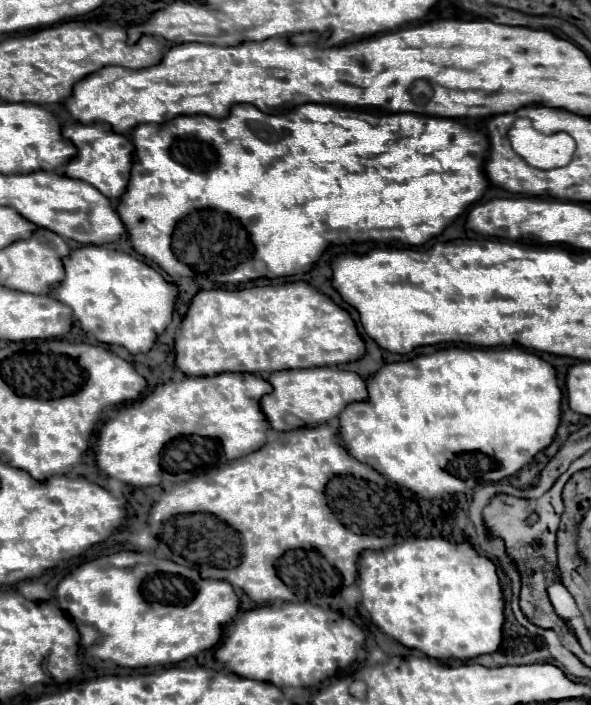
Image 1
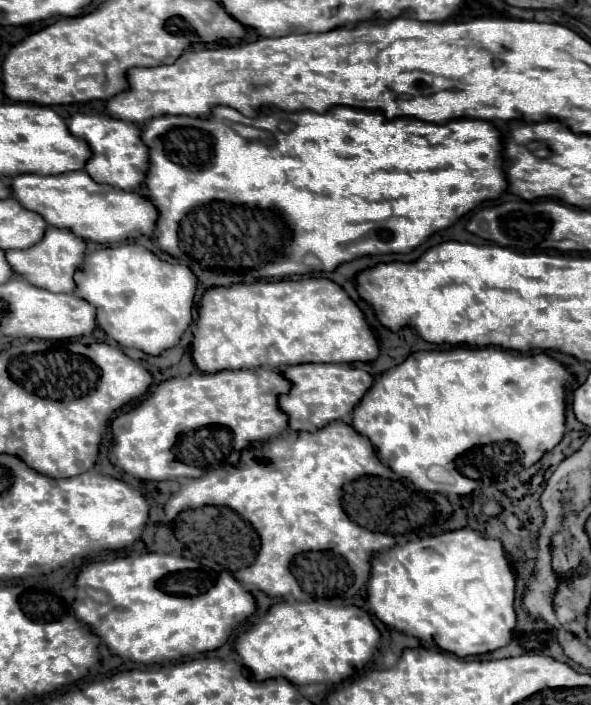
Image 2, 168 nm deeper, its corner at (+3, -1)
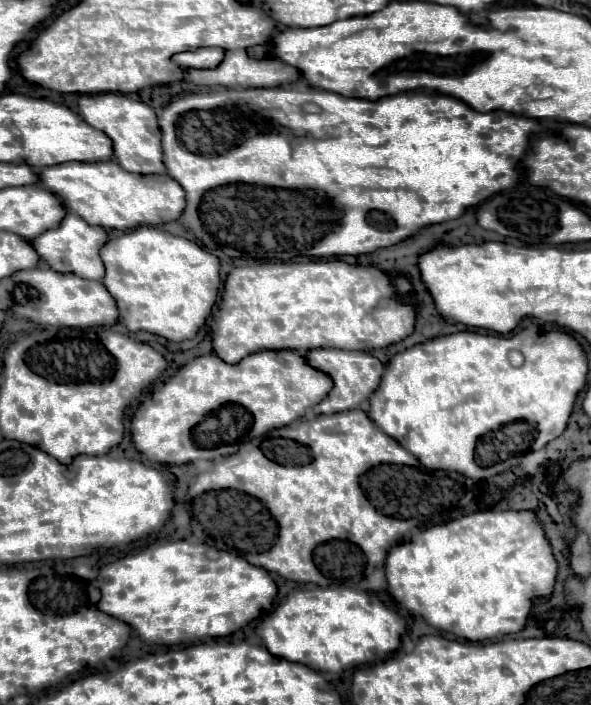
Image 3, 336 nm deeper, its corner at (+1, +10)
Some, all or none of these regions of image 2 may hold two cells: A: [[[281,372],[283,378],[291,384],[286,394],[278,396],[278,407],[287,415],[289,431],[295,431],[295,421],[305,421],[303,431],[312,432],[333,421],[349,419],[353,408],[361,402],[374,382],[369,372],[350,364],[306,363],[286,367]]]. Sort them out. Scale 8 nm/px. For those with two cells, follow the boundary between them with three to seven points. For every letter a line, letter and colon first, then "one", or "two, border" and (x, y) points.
A: one

